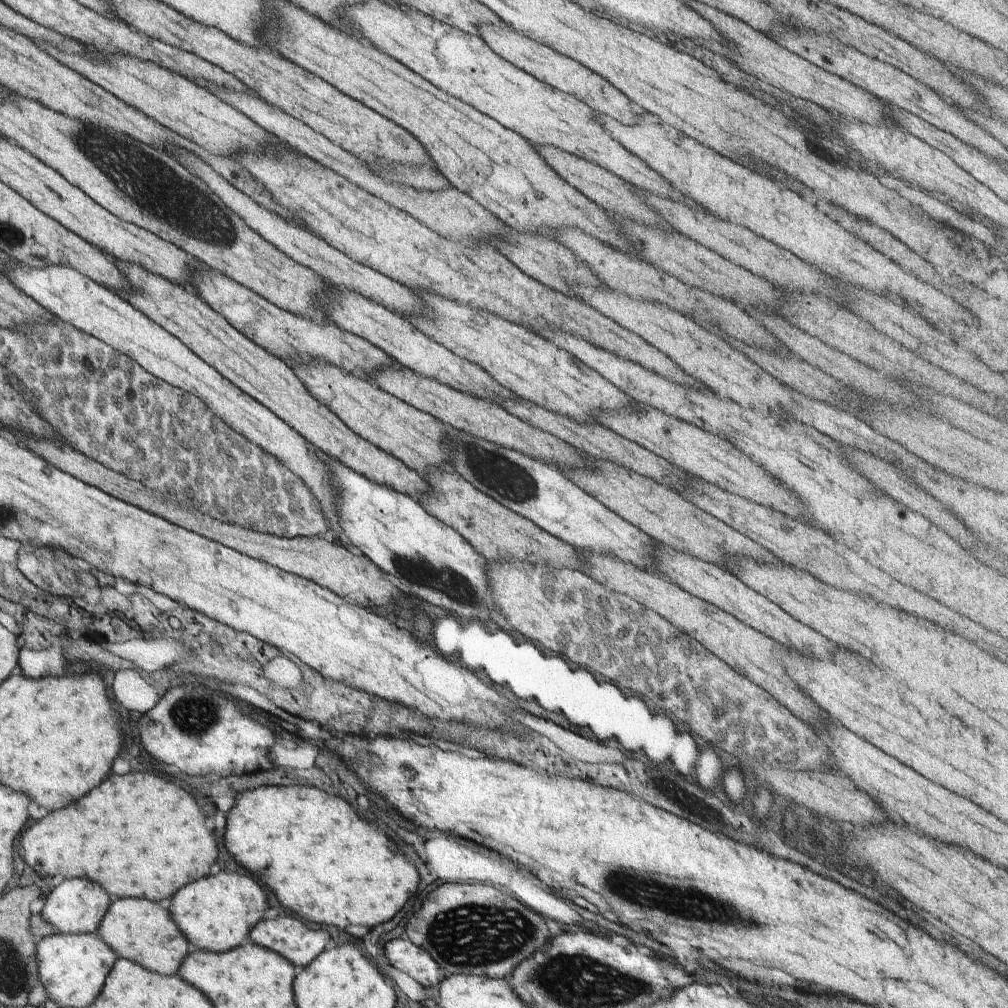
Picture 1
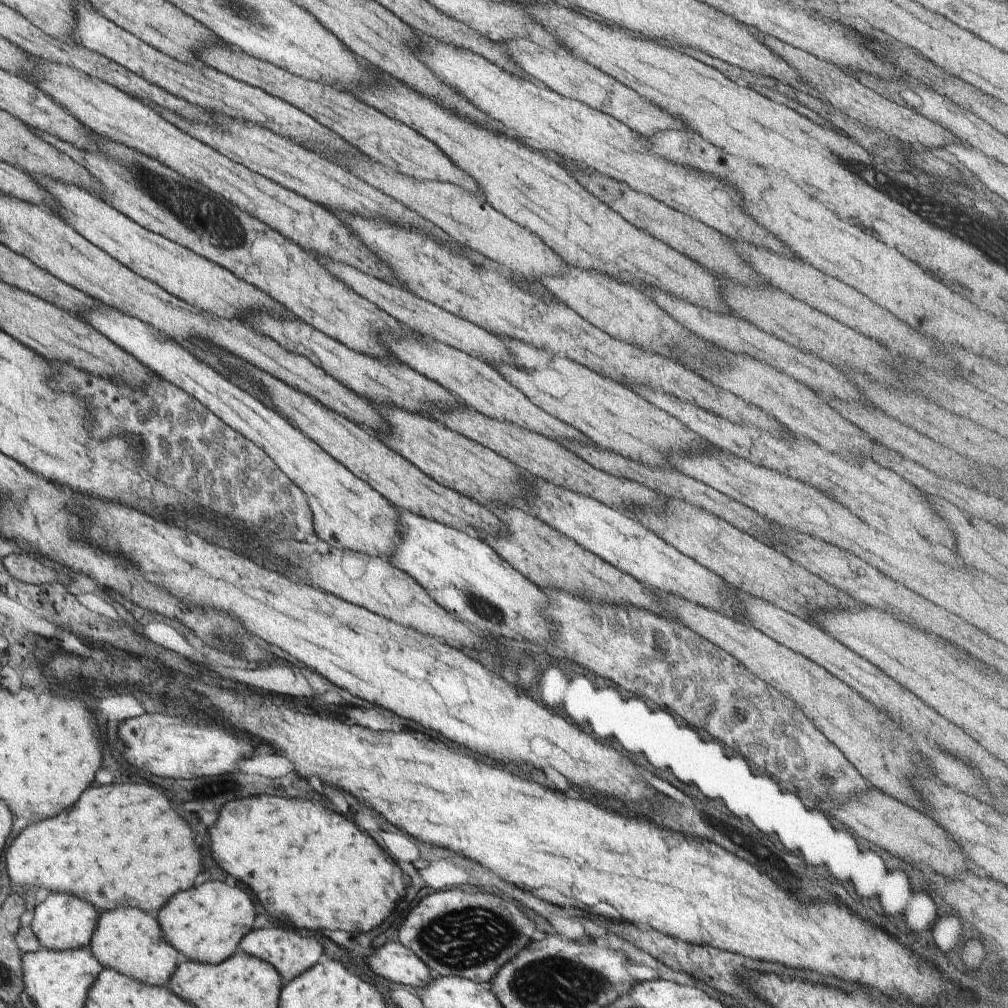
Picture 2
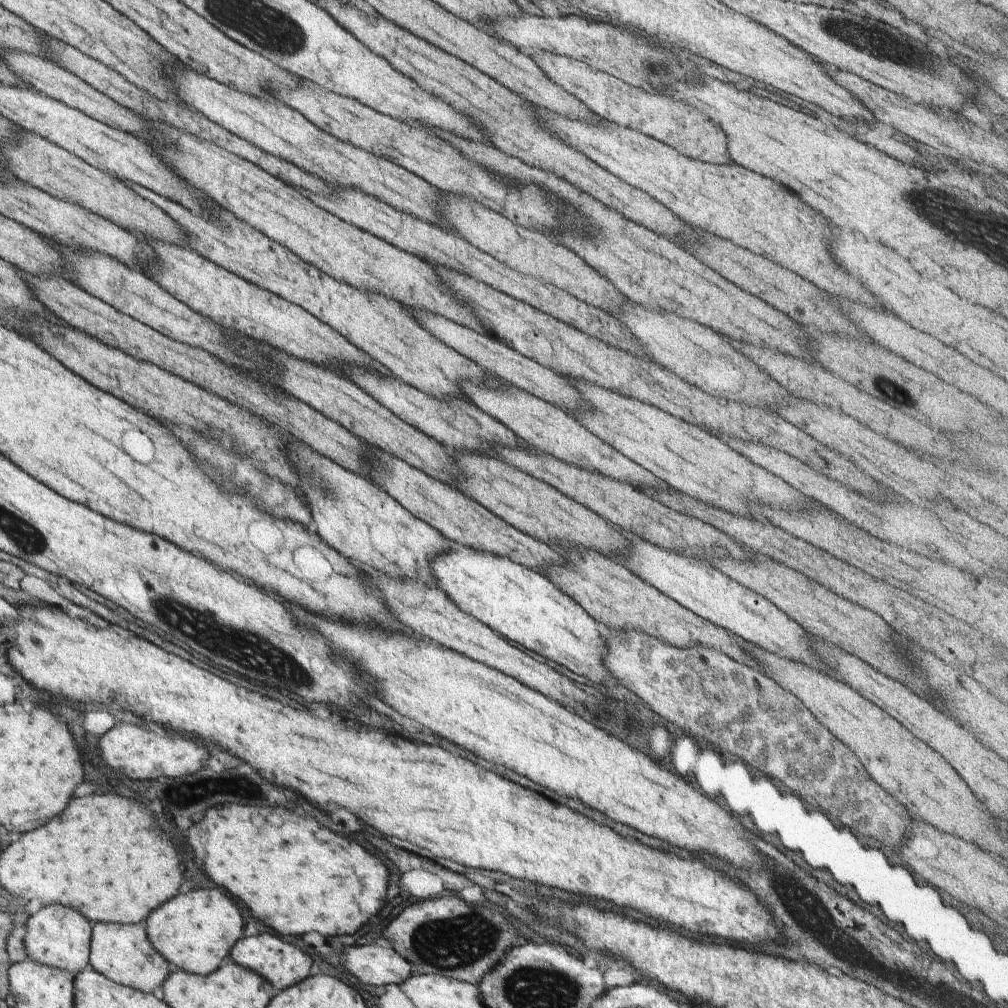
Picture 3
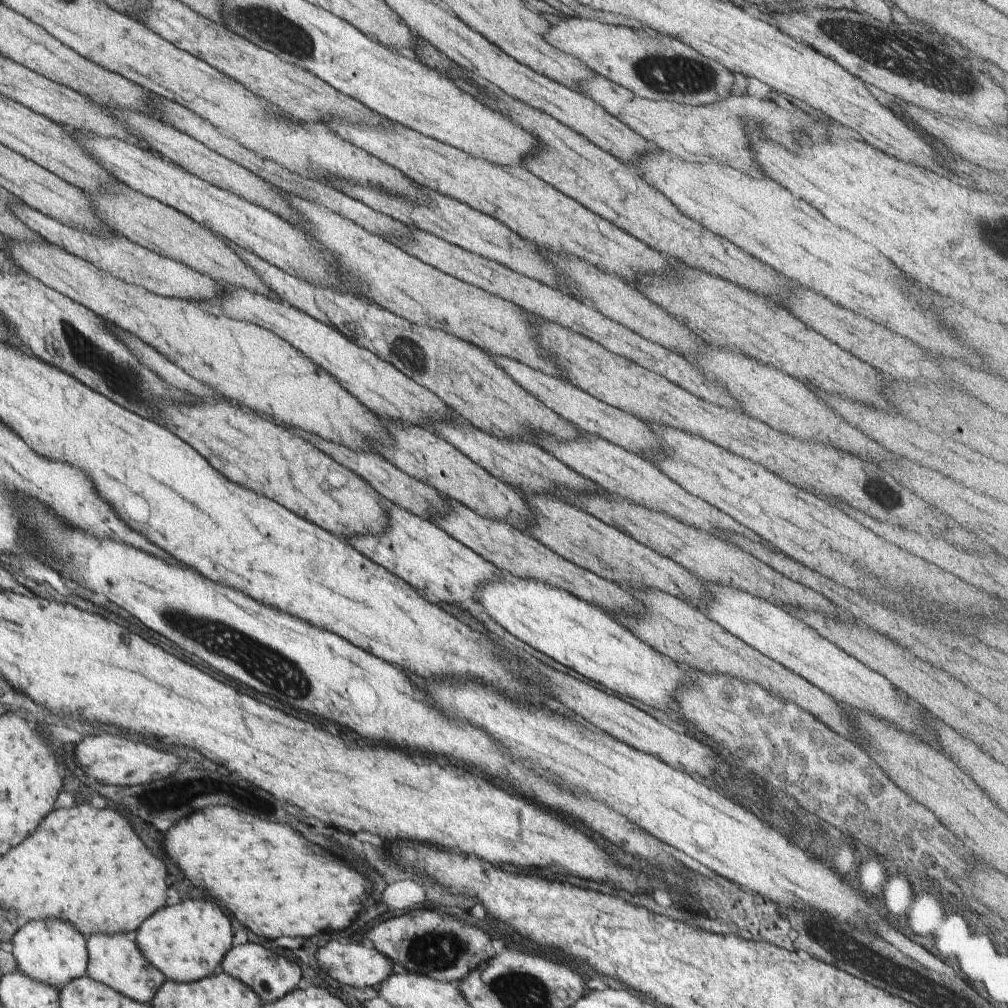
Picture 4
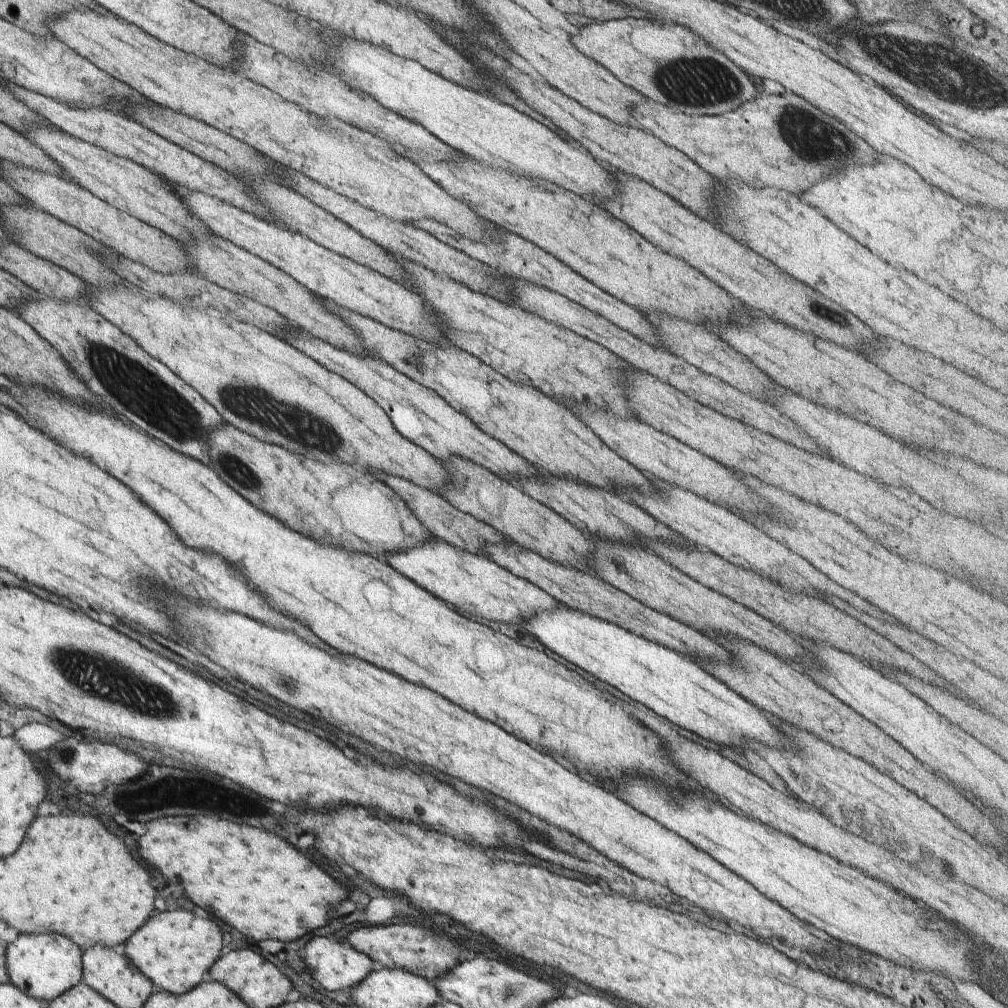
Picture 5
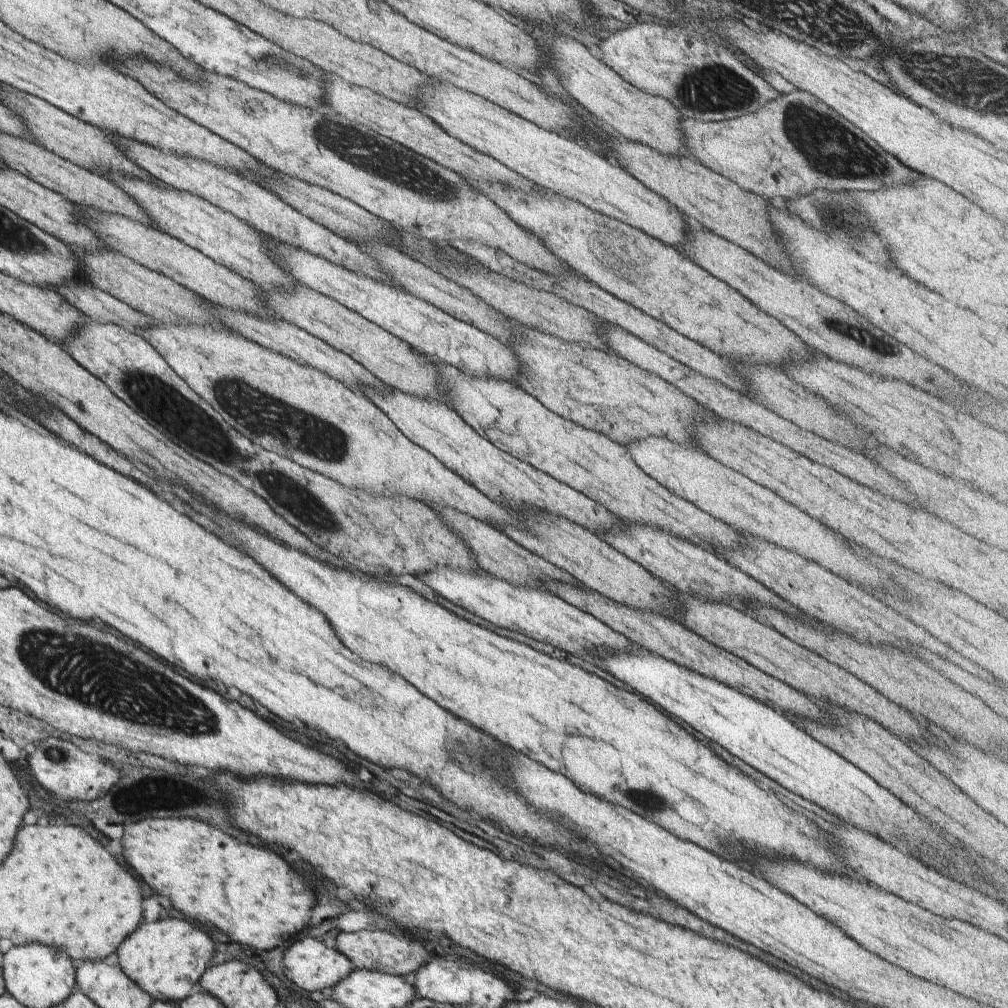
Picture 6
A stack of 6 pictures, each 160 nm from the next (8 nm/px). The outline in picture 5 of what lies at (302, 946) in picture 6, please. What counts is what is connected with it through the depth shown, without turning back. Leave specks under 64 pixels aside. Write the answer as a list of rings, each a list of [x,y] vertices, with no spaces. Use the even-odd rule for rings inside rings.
[[[316,936],[306,944],[304,948],[304,964],[310,970],[309,974],[326,990],[351,990],[355,985],[364,981],[364,978],[372,972],[372,960],[364,954],[357,952],[348,942],[338,943],[328,940],[328,937]]]

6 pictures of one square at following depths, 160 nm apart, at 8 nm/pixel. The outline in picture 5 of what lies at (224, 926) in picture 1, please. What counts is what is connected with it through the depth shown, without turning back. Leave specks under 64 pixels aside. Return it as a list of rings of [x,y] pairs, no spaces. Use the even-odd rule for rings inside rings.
[[[180,908],[152,916],[124,946],[127,958],[151,980],[157,991],[184,995],[204,982],[211,967],[219,961],[223,934],[212,918],[202,918],[194,910]]]

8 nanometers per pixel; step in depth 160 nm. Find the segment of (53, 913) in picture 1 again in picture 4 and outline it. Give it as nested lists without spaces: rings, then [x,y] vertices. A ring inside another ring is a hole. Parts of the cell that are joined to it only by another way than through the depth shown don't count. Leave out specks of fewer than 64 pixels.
[[[56,918],[30,920],[14,934],[11,942],[17,970],[39,982],[48,982],[50,986],[62,989],[87,974],[87,939],[70,922]]]

